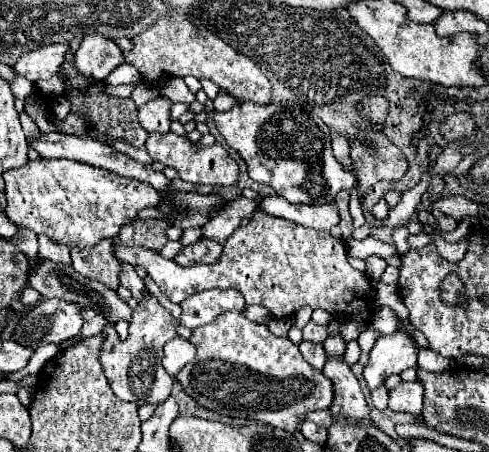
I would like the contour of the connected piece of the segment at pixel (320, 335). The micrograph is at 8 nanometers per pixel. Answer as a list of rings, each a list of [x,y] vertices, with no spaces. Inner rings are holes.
[[[309,321],[303,329],[303,341],[311,341],[311,343],[323,343],[327,339],[327,327],[317,325],[313,321]]]

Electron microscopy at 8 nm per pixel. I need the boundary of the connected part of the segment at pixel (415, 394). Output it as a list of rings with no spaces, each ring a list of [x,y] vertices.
[[[419,381],[415,383],[399,383],[389,391],[389,409],[419,415],[423,409],[423,387]]]

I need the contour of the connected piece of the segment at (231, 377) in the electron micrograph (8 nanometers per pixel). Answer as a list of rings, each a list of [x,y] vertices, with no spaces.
[[[227,311],[227,315],[221,315],[221,319],[215,319],[205,327],[193,329],[189,341],[195,345],[197,355],[183,367],[183,371],[175,375],[175,379],[181,383],[189,397],[193,397],[201,407],[209,411],[227,417],[261,421],[265,425],[295,433],[307,413],[329,409],[333,401],[333,383],[303,359],[297,345],[293,345],[287,337],[275,337],[267,329],[267,325],[253,323],[245,319],[239,311]]]

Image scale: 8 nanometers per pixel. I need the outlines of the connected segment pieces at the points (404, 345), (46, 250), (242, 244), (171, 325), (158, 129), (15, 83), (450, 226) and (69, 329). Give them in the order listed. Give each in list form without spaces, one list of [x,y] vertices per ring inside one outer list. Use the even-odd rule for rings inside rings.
[[[403,333],[379,337],[369,353],[369,363],[363,369],[367,387],[373,391],[389,375],[401,373],[409,367],[417,367],[417,345]]]
[[[41,235],[39,237],[39,259],[51,259],[51,261],[69,265],[71,263],[69,247],[59,245],[59,243],[53,243],[47,235]]]
[[[253,211],[253,219],[249,221],[247,227],[237,229],[223,245],[223,253],[221,259],[213,265],[197,265],[197,267],[181,267],[175,261],[167,261],[163,259],[159,253],[143,249],[143,247],[125,247],[121,245],[121,241],[115,243],[115,255],[117,259],[131,263],[135,267],[143,267],[153,281],[159,285],[159,289],[169,297],[169,301],[173,303],[181,303],[187,299],[187,295],[195,295],[199,291],[205,289],[213,289],[213,287],[231,287],[237,289],[243,297],[247,305],[263,305],[271,311],[271,315],[275,319],[285,319],[291,317],[295,311],[299,311],[301,307],[309,305],[313,309],[325,309],[331,315],[337,313],[349,313],[349,317],[359,315],[361,311],[373,311],[373,287],[371,281],[367,279],[367,273],[353,269],[347,263],[345,257],[345,245],[335,239],[329,231],[317,231],[317,229],[309,229],[303,225],[297,225],[293,221],[281,219],[281,217],[273,217],[273,215],[265,215],[263,211]]]
[[[151,295],[139,301],[139,309],[135,309],[135,317],[133,317],[133,327],[129,327],[129,337],[125,341],[117,337],[115,327],[111,323],[103,327],[101,331],[103,345],[101,345],[99,359],[105,371],[105,377],[109,381],[109,387],[117,395],[117,399],[133,401],[137,405],[145,405],[145,403],[157,405],[169,397],[175,379],[163,369],[161,357],[163,357],[163,345],[169,339],[177,337],[175,333],[177,325],[179,321],[175,321],[171,313],[165,307],[161,307],[155,295]],[[145,307],[149,307],[149,311]]]
[[[157,97],[147,105],[139,107],[139,123],[147,133],[169,133],[171,127],[171,101],[165,97]]]
[[[13,75],[13,79],[9,79],[9,83],[11,83],[11,91],[13,91],[13,95],[15,97],[21,97],[21,99],[25,99],[31,91],[33,91],[33,83],[29,83],[25,77],[21,77],[21,75]]]
[[[431,211],[433,215],[435,215],[435,219],[437,219],[437,227],[441,227],[443,231],[455,231],[457,229],[457,225],[459,225],[459,221],[455,221],[453,217],[447,217],[447,215],[443,215],[441,211]]]
[[[45,299],[21,317],[11,339],[23,347],[37,349],[45,343],[61,343],[75,337],[81,331],[81,325],[83,317],[79,305],[61,299]]]

